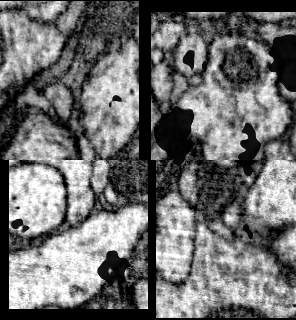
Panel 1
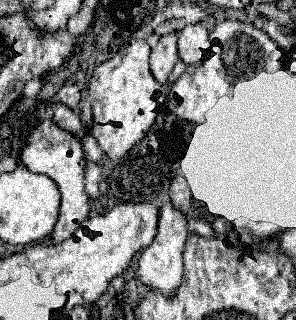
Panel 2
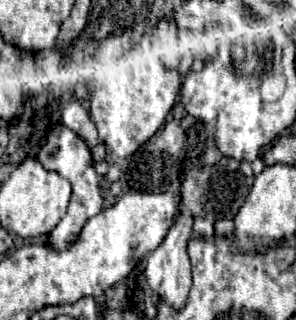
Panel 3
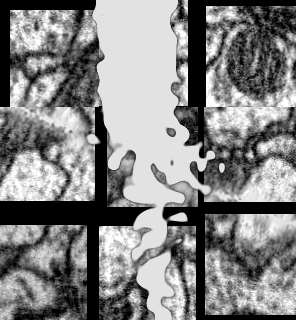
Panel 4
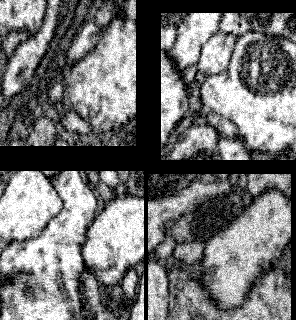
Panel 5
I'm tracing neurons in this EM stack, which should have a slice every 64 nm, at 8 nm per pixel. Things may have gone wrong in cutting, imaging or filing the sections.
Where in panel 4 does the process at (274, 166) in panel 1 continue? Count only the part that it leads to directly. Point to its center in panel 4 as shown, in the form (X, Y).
(275, 188)

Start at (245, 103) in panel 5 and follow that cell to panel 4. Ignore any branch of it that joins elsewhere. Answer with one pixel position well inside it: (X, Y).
(248, 99)

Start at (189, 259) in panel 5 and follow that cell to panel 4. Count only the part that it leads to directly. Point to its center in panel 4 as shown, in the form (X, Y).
(222, 230)

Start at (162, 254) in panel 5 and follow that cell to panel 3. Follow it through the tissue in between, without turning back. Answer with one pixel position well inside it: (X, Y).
(201, 227)

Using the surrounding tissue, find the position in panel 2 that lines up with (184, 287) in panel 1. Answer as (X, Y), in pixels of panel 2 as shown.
(176, 289)

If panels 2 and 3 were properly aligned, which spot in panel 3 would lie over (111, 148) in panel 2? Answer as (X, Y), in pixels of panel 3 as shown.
(119, 146)

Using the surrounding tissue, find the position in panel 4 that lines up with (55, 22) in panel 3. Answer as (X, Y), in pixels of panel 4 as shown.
(69, 30)

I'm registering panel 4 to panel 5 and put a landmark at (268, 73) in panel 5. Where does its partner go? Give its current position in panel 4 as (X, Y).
(260, 68)

